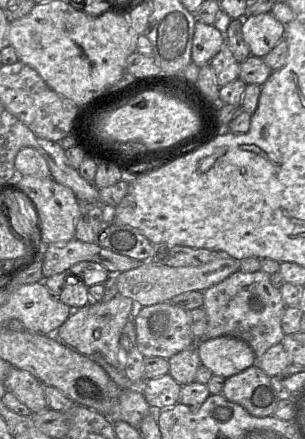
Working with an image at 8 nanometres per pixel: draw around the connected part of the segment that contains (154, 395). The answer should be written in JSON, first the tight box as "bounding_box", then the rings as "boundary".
{"bounding_box":[141,373,182,411],"boundary":[[[167,373],[161,377],[146,380],[141,391],[153,411],[161,411],[179,403],[182,386]]]}

